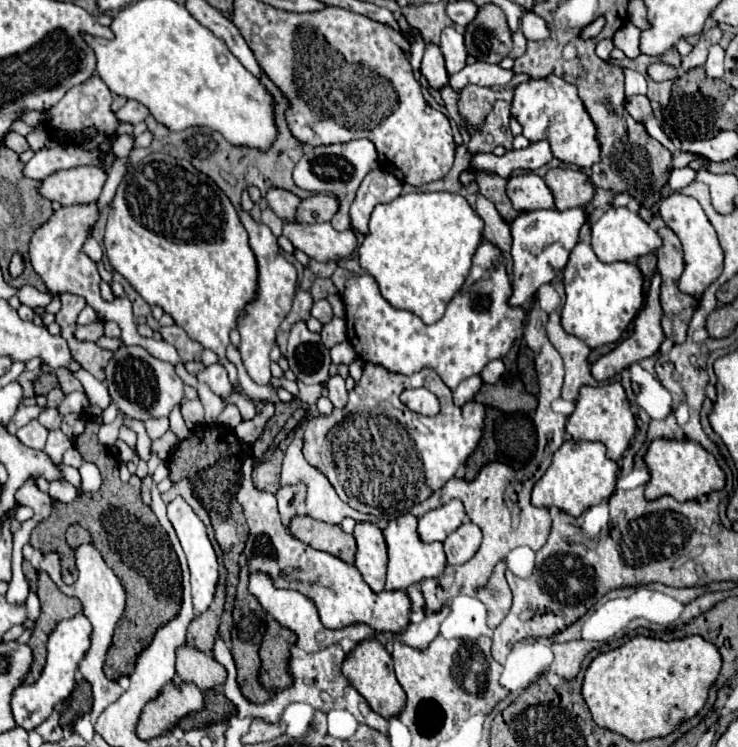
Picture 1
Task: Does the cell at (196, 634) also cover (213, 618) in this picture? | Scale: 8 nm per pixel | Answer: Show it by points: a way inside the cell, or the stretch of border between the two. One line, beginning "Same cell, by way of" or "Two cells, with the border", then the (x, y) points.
Same cell, by way of (208, 629)

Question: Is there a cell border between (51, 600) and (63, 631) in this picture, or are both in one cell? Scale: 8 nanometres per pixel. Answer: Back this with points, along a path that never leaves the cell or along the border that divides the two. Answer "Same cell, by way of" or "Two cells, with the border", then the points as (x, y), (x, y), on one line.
Two cells, with the border (43, 665), (45, 664), (47, 654), (47, 637), (50, 635), (51, 629), (54, 629), (54, 626), (59, 621), (67, 620), (81, 613)

